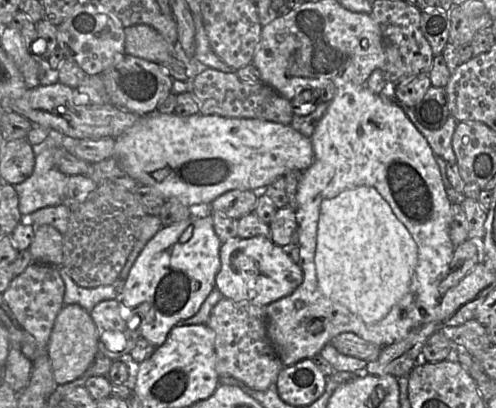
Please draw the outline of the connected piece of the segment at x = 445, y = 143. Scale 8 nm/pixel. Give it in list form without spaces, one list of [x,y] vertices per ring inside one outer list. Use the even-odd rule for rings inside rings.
[[[404,104],[400,105],[409,120],[427,140],[433,153],[443,158],[446,162],[456,163],[456,156],[452,148],[452,137],[458,121],[452,115],[449,115],[441,128],[430,130],[422,126],[417,120],[414,108],[410,108]]]

